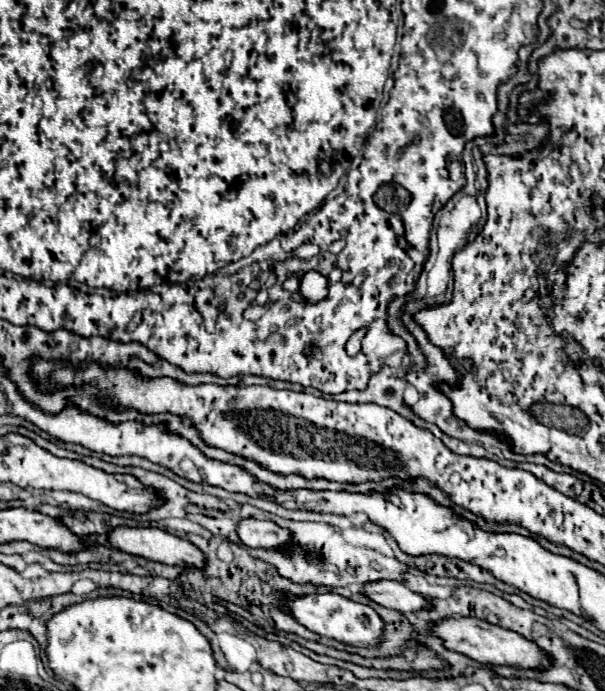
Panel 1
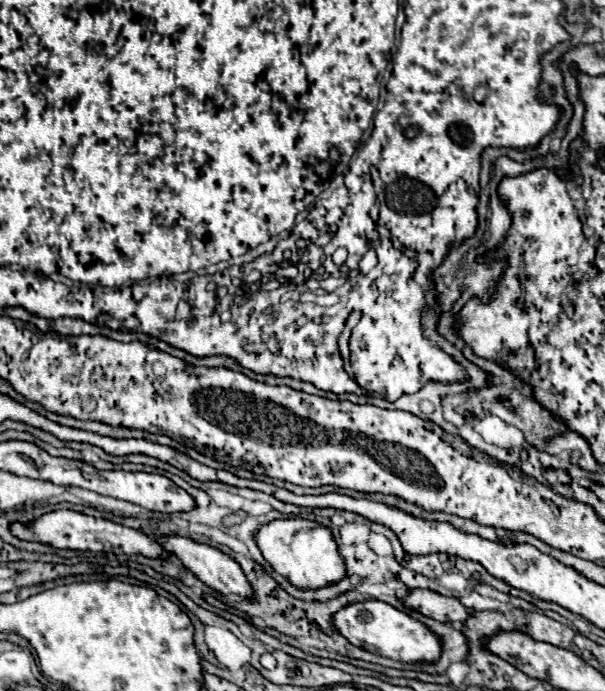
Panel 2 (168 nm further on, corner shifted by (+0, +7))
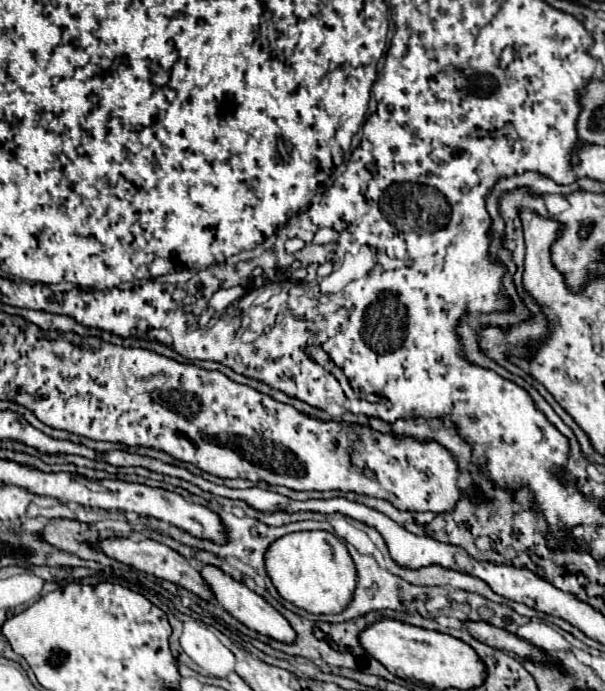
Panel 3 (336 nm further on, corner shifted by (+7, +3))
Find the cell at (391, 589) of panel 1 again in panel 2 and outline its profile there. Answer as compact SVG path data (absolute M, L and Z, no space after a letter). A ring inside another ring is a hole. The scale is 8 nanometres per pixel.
M416 589L412 593L408 593L404 599L406 607L432 617L436 621L444 621L444 623L454 623L454 625L462 625L466 623L470 611L454 597L444 597L436 591L430 589Z

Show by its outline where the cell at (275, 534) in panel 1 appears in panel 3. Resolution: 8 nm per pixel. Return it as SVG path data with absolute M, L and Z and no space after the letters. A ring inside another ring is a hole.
M297 531L275 539L265 551L265 569L283 599L315 615L341 613L357 583L347 547L329 531Z

